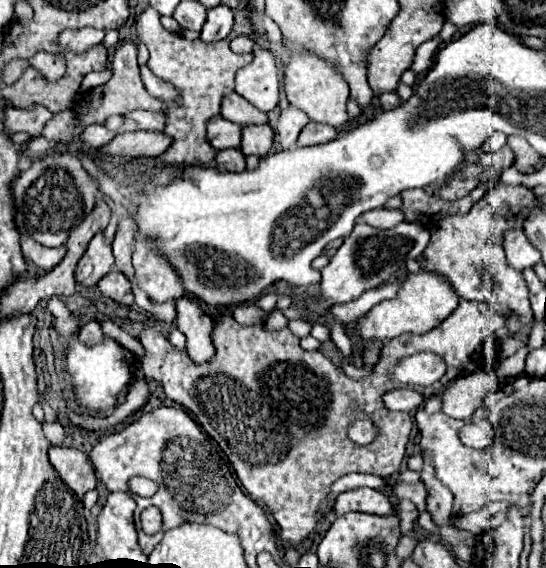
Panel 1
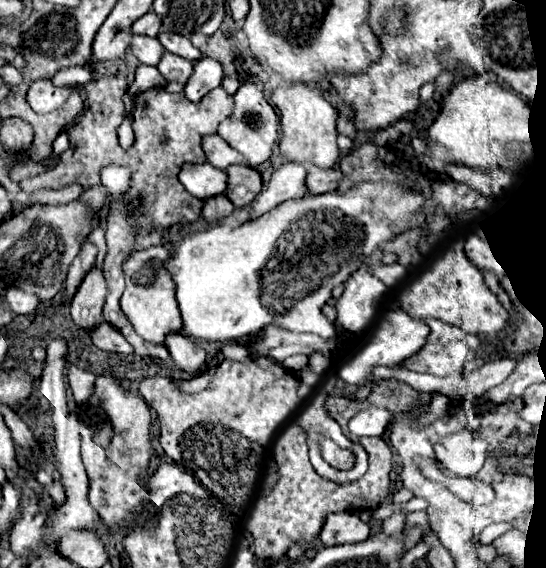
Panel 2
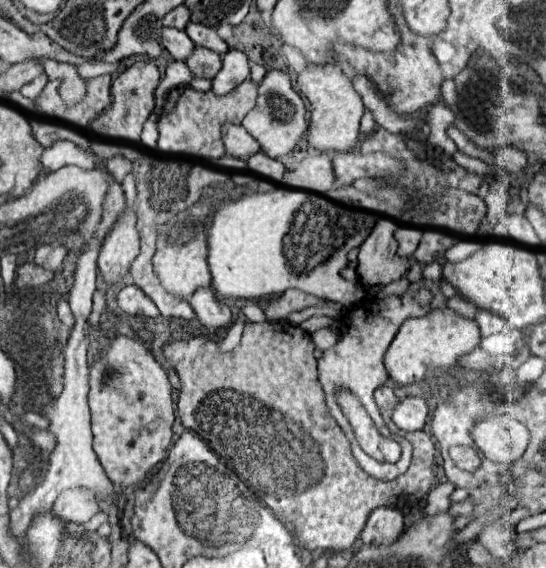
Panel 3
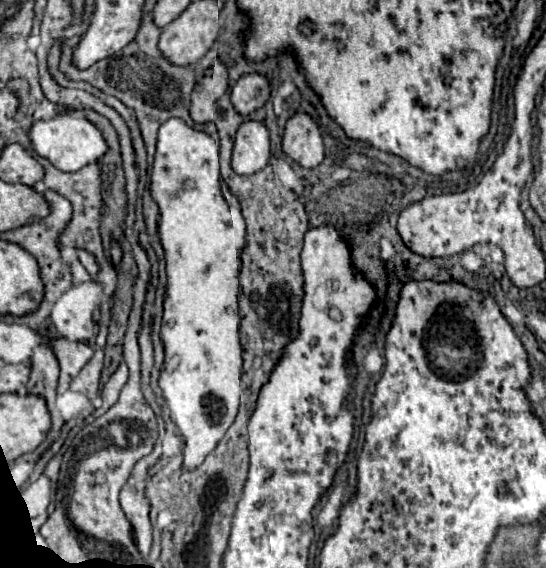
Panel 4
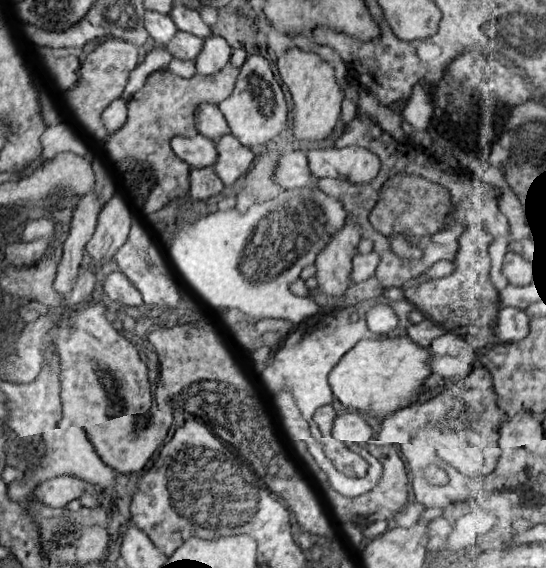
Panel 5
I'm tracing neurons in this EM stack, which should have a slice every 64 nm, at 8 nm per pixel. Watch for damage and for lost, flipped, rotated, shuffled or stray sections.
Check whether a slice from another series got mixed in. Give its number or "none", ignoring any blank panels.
4

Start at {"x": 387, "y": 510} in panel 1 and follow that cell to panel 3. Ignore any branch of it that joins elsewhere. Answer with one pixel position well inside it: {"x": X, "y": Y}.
{"x": 384, "y": 527}

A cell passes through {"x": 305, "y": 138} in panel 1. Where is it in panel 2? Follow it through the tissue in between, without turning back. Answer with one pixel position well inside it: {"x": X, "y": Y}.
{"x": 320, "y": 181}

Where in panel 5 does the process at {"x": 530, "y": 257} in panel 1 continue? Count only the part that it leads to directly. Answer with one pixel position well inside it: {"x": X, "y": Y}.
{"x": 519, "y": 269}

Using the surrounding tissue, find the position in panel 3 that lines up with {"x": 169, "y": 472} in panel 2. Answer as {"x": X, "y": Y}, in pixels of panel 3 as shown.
{"x": 186, "y": 438}

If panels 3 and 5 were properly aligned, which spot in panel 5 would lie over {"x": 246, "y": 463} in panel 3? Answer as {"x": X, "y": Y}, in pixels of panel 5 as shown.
{"x": 250, "y": 447}

